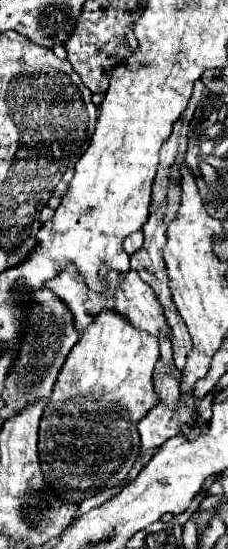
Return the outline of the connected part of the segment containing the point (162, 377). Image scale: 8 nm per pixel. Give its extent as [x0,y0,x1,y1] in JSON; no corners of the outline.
[139,362,193,456]

